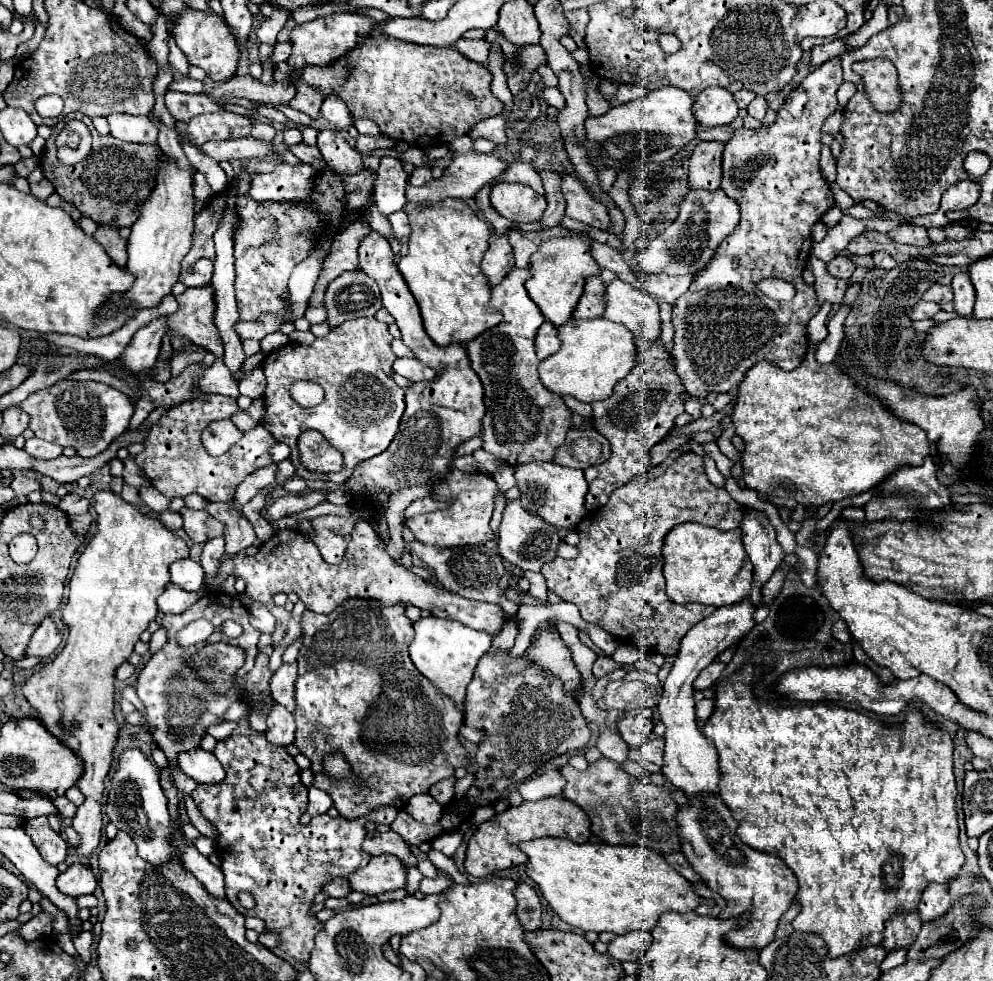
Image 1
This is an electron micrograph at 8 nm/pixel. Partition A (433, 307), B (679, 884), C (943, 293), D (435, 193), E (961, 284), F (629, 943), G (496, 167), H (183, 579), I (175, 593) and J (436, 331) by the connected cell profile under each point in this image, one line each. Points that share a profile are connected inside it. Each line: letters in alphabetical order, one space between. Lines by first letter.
A J
B
C
D G
E
F
H
I

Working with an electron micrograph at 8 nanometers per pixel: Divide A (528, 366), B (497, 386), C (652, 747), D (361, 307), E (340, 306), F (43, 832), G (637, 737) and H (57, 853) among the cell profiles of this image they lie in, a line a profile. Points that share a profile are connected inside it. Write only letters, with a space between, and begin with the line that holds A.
A B
C
D E
F H
G

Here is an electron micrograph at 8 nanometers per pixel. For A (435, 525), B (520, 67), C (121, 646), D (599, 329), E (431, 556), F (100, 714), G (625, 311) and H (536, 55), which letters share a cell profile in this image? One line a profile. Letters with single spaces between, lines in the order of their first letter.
A
B H
C F
D
E
G

